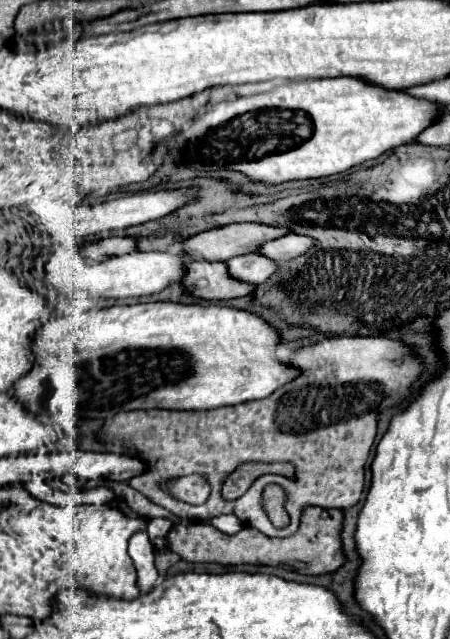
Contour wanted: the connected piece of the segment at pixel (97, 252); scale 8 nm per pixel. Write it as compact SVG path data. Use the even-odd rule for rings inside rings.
M107 237L101 239L93 245L87 245L83 249L83 255L89 259L105 259L105 257L115 257L115 255L125 255L125 253L133 253L139 247L139 239L137 237Z

